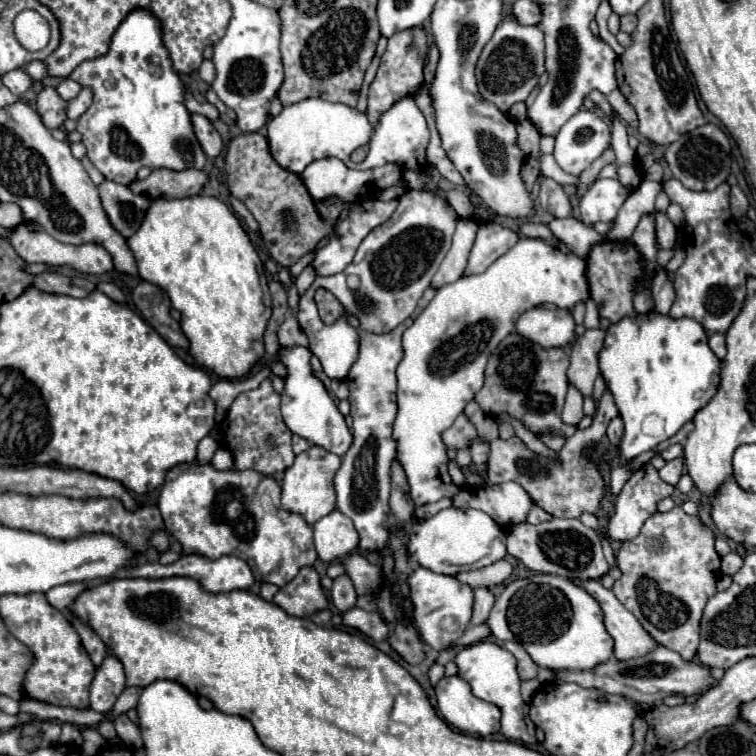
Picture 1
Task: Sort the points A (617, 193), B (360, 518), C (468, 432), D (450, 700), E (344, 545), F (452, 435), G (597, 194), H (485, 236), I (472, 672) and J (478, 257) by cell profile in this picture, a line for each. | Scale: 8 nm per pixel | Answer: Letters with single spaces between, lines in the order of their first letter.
A G
B
C F
D
E
H J
I

